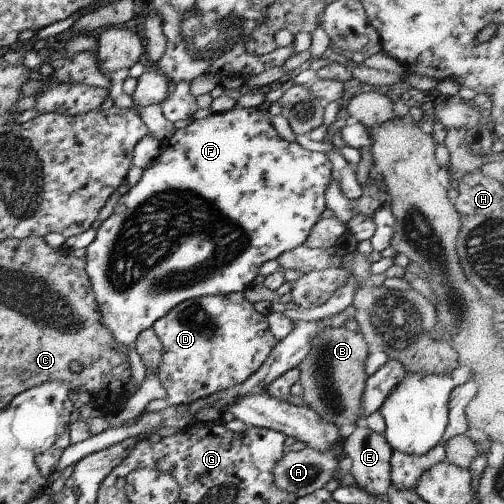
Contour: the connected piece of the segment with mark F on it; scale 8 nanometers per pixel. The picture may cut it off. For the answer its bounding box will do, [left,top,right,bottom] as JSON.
[83,107,333,352]

